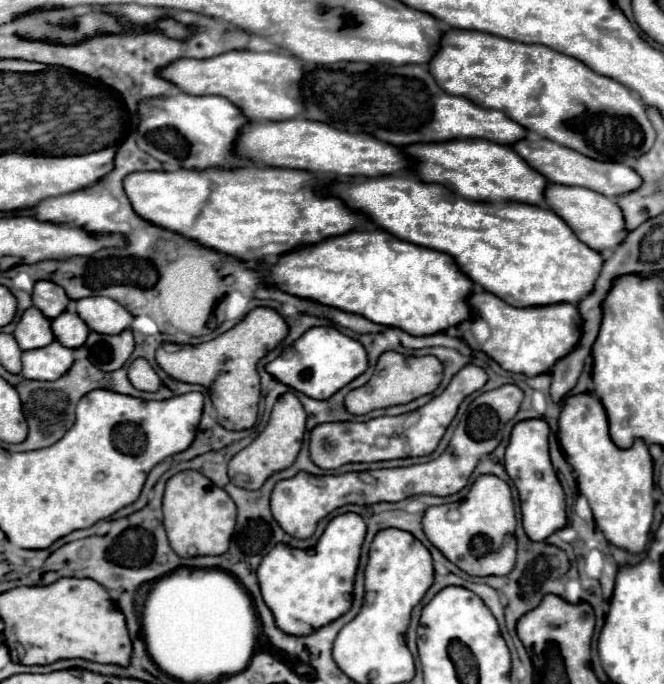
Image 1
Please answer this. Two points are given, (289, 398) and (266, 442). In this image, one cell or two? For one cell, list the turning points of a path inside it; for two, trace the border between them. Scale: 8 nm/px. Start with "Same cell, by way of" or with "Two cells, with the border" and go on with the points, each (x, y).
Same cell, by way of (282, 422)

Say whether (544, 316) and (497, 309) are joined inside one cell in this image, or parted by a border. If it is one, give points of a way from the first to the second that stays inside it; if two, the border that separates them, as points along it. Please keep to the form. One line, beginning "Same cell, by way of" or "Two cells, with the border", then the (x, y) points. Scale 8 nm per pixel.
Same cell, by way of (504, 325)

